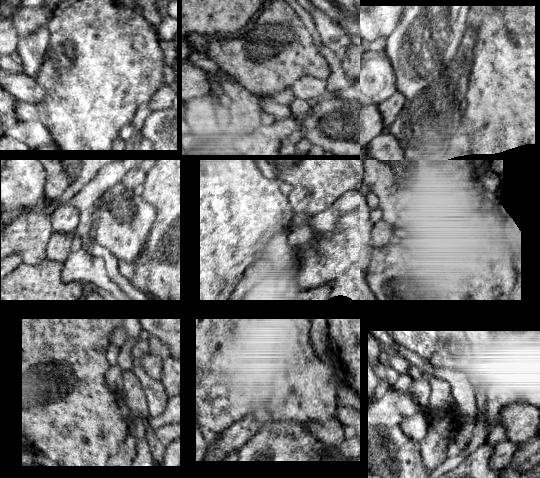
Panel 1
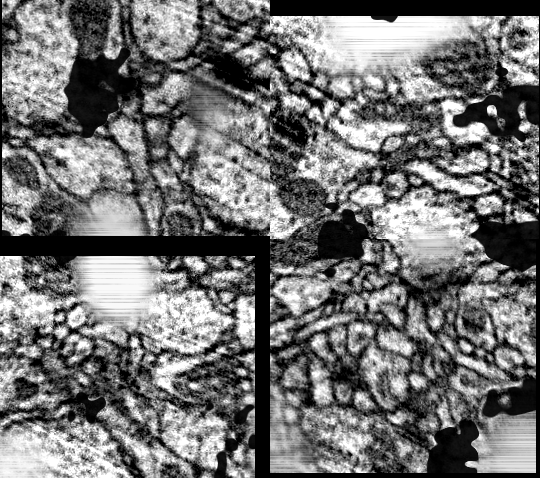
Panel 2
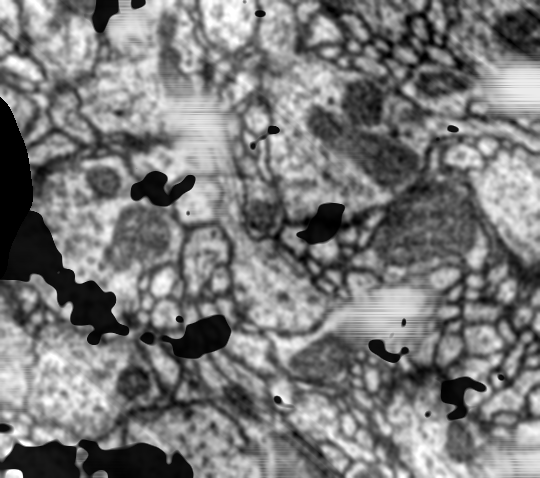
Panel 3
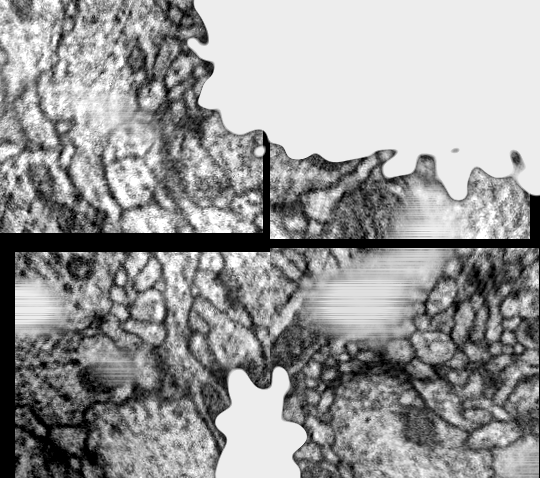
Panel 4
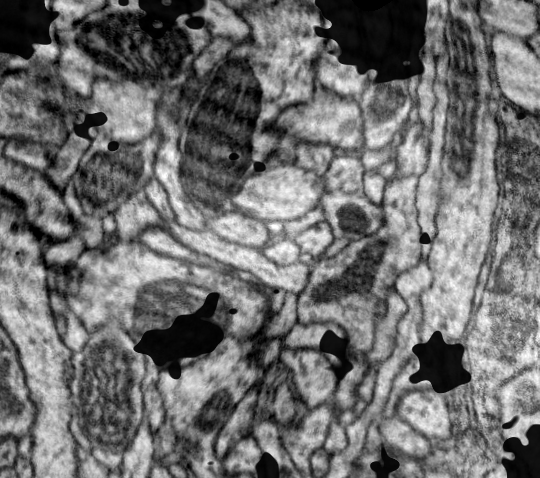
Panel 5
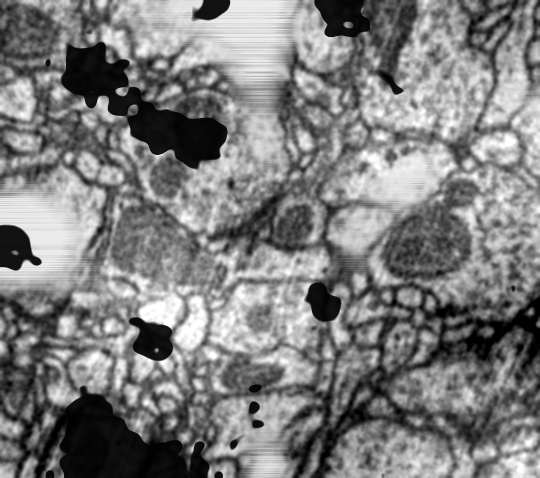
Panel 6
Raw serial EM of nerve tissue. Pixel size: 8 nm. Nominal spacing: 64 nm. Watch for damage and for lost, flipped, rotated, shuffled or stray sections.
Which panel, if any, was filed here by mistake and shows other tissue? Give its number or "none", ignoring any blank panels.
5

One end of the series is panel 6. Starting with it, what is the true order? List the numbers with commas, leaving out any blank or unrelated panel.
6, 2, 3, 4, 1

